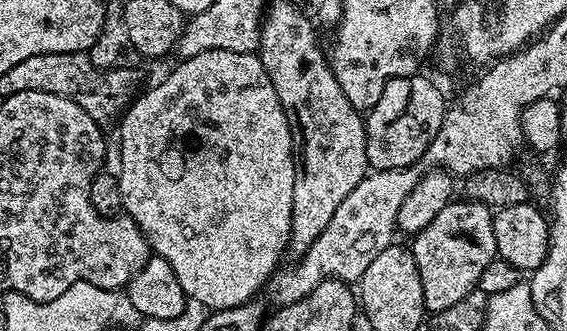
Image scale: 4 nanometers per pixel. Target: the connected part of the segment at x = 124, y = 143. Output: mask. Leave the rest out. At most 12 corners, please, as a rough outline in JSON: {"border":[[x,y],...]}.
{"border":[[258,54],[122,112],[123,210],[211,311],[291,241],[295,151]]}

